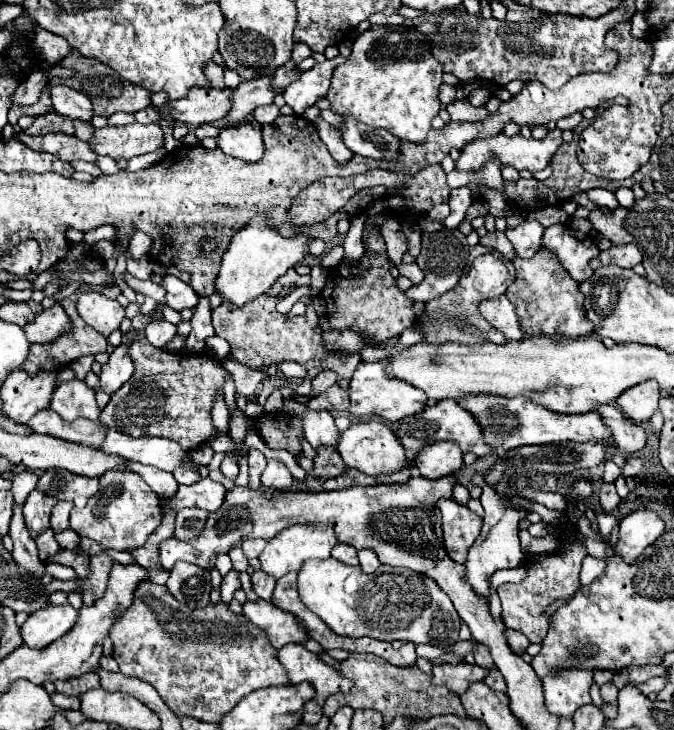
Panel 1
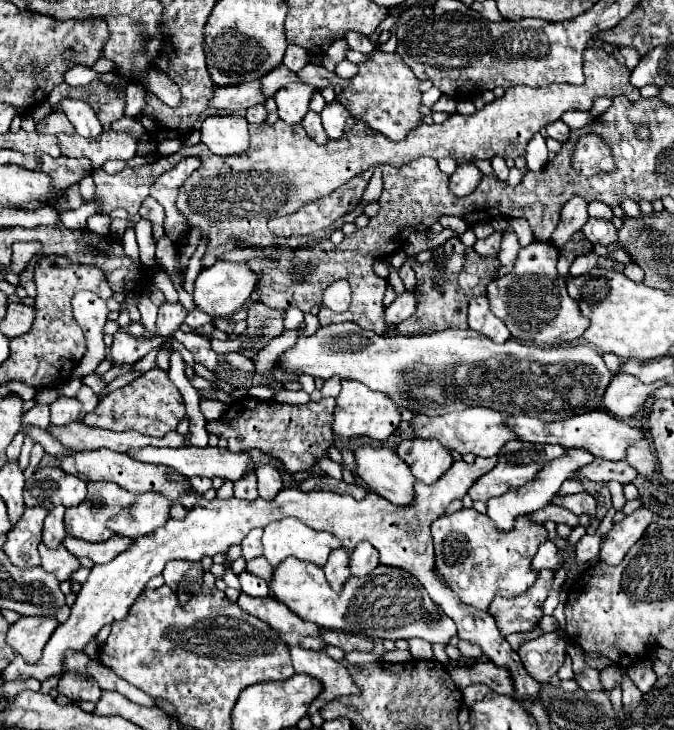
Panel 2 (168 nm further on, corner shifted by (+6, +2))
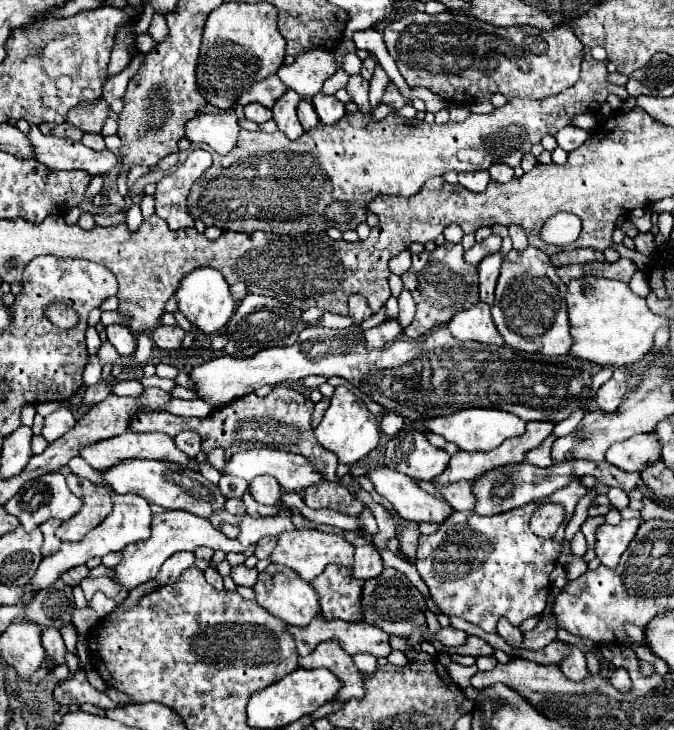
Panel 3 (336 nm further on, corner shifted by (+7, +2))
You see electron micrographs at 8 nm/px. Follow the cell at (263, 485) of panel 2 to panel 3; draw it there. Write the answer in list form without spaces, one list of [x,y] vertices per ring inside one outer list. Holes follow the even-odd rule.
[[[264,475],[260,479],[254,479],[250,485],[250,493],[254,499],[262,505],[276,505],[280,501],[280,485],[276,479]]]

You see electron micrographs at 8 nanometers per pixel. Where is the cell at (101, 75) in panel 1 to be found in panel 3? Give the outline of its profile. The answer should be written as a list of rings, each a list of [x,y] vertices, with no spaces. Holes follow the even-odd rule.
[[[100,97],[96,101],[88,101],[88,103],[80,103],[78,107],[70,109],[66,115],[66,123],[72,123],[74,127],[82,129],[82,131],[102,131],[102,125],[108,117],[108,103]]]

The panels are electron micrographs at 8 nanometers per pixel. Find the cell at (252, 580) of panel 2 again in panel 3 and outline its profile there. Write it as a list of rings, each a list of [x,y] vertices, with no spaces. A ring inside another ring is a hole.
[[[238,565],[232,569],[232,575],[230,575],[236,585],[244,585],[244,587],[254,587],[256,581],[258,581],[258,571],[256,569],[248,569],[244,565]]]

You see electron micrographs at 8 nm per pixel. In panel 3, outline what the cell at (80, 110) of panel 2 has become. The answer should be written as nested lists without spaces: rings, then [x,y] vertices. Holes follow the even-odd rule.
[[[84,133],[82,143],[84,143],[86,147],[94,149],[94,151],[102,151],[102,149],[106,149],[104,139],[102,139],[102,135],[100,135],[100,133]]]

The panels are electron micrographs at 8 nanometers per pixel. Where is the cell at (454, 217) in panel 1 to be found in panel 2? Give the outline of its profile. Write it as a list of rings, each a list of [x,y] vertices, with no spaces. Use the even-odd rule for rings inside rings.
[[[461,163],[457,171],[451,175],[451,185],[449,185],[451,193],[457,197],[471,195],[481,183],[481,179],[483,179],[483,173],[473,163]]]

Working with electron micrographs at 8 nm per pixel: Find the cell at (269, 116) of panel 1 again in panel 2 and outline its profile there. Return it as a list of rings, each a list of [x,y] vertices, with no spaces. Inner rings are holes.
[[[255,105],[255,107],[249,107],[247,113],[245,113],[245,119],[249,123],[263,123],[267,117],[267,111],[265,111],[265,105]]]

